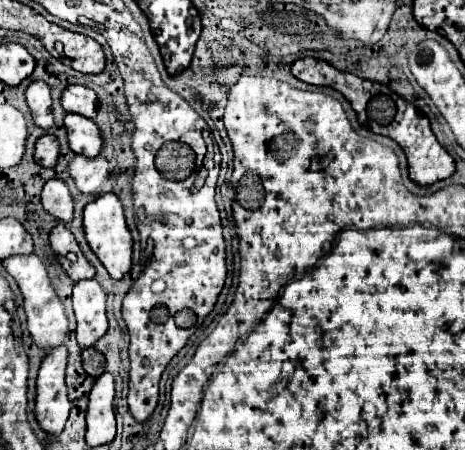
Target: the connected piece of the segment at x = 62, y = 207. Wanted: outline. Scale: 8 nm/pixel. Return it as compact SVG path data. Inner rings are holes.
M52 179L44 185L40 201L44 205L44 209L56 217L58 221L70 223L72 221L72 211L74 211L74 201L70 197L70 191L66 187L64 181L60 179Z

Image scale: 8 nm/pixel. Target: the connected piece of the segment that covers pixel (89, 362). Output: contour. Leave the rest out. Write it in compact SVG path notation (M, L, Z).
M88 347L82 351L82 363L84 363L84 371L90 377L100 377L104 373L104 367L106 367L104 355L98 353L94 347Z

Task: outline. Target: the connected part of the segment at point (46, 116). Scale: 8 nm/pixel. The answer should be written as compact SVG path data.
M32 81L26 87L26 103L32 111L32 119L40 129L50 129L54 125L52 115L52 99L50 99L50 87L44 81Z

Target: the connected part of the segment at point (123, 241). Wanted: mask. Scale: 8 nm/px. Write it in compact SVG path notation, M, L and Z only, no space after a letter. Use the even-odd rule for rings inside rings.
M104 193L84 207L84 235L90 249L98 255L110 277L120 279L130 273L132 267L132 237L124 221L122 203L114 193Z

